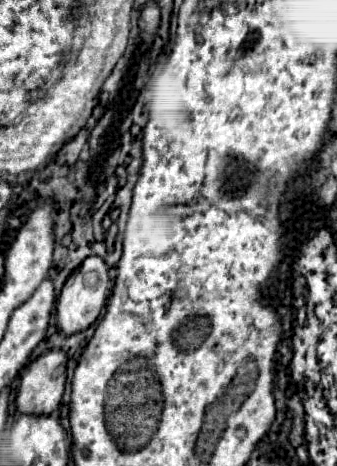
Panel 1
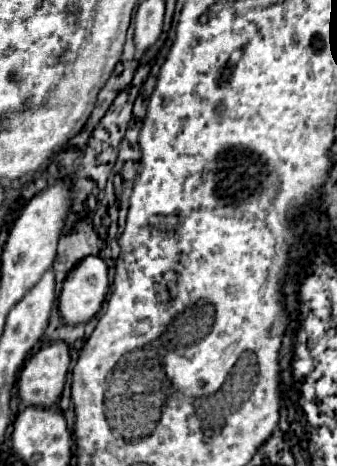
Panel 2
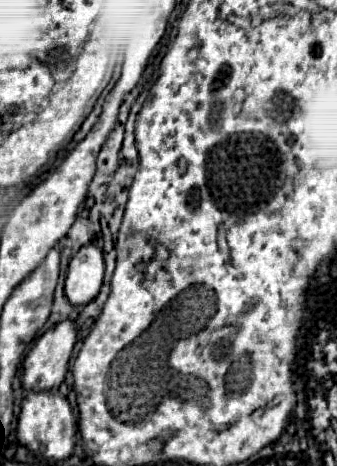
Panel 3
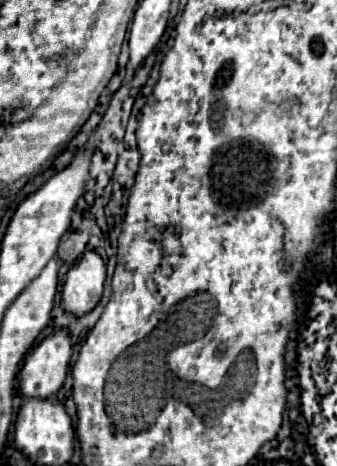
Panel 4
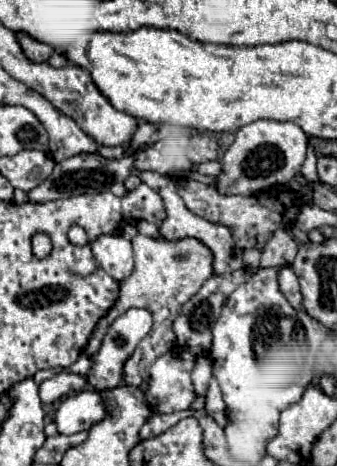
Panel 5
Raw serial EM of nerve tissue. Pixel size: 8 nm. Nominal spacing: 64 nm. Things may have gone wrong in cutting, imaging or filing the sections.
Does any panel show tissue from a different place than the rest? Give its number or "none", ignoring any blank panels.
5

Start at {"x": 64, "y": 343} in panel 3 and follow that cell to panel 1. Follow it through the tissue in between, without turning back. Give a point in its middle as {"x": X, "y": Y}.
{"x": 43, "y": 383}

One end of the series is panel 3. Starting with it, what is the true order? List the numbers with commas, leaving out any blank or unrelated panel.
3, 4, 2, 1

